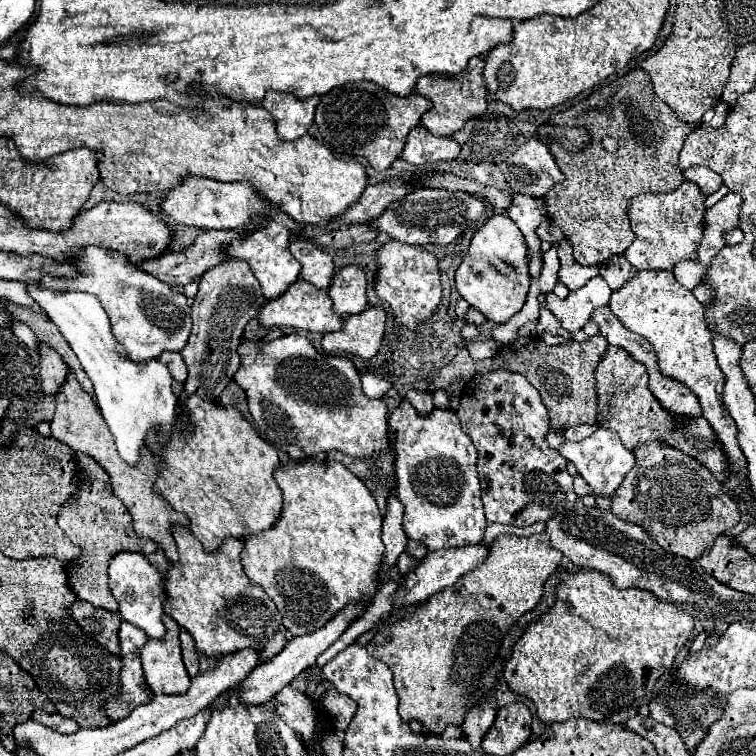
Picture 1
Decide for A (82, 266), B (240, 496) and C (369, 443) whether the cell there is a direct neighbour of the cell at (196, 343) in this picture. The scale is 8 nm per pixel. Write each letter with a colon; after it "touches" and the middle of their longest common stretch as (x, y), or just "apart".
A: touches (190, 330)
B: touches (188, 414)
C: touches (239, 358)

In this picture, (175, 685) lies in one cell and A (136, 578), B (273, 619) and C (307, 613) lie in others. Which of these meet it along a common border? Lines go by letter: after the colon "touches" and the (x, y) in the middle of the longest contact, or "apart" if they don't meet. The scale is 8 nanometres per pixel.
A: touches (165, 630)
B: touches (173, 619)
C: apart

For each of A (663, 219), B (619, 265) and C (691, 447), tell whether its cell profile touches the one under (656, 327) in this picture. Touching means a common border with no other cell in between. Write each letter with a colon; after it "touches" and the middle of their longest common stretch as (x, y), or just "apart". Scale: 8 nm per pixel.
A: touches (656, 269)
B: touches (625, 280)
C: touches (719, 441)

